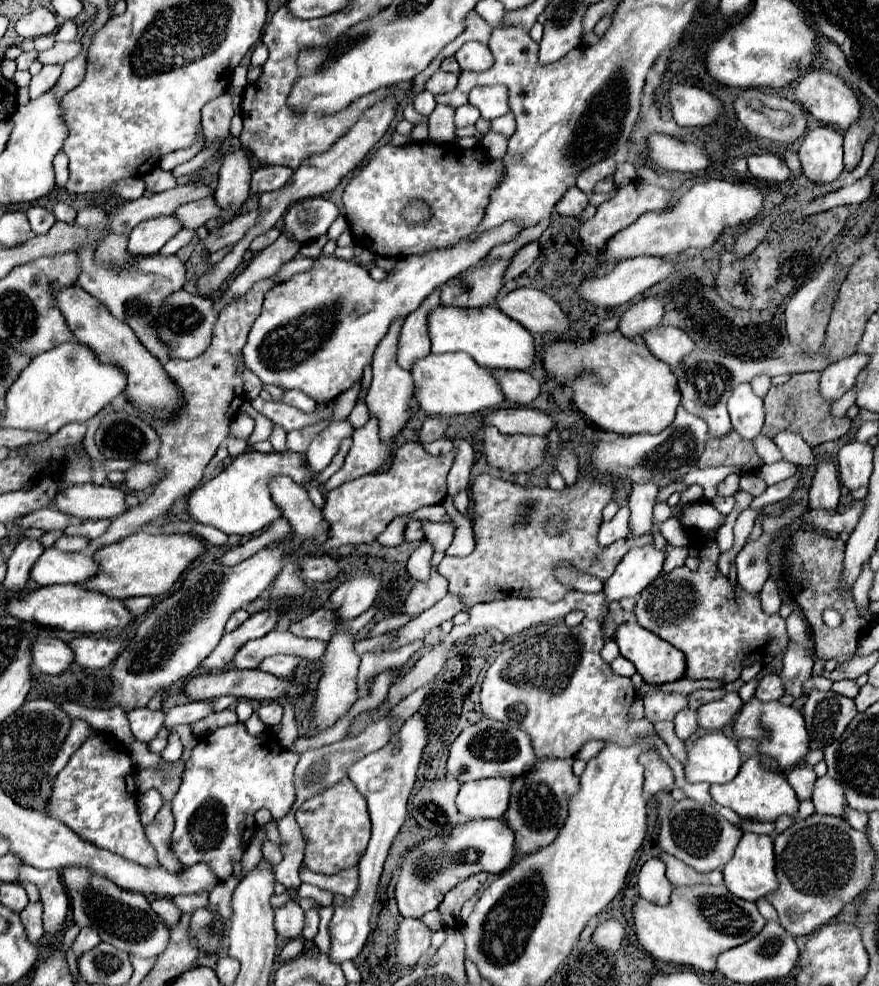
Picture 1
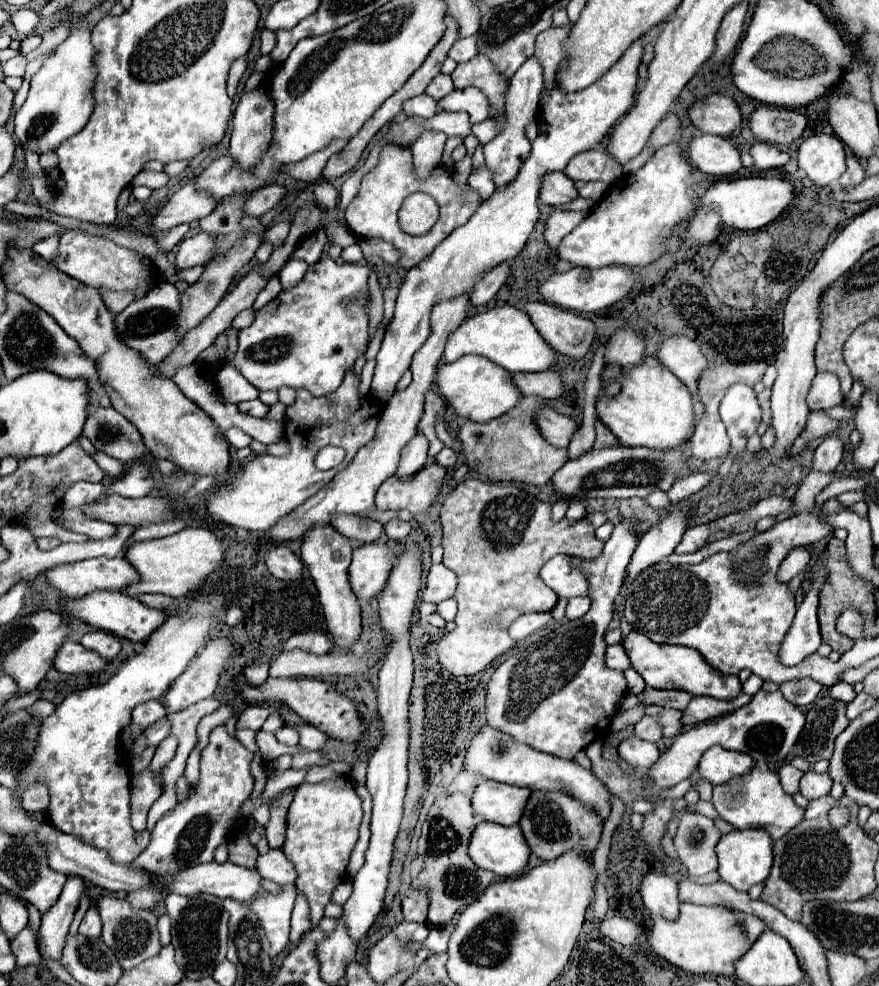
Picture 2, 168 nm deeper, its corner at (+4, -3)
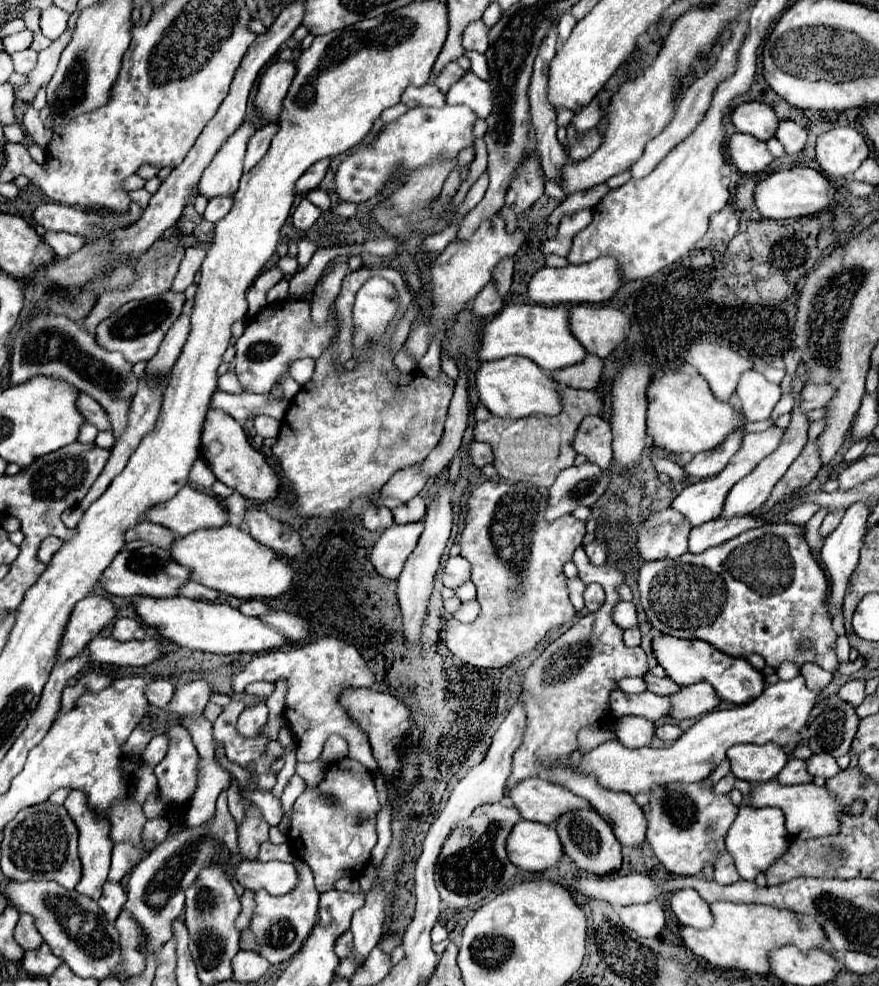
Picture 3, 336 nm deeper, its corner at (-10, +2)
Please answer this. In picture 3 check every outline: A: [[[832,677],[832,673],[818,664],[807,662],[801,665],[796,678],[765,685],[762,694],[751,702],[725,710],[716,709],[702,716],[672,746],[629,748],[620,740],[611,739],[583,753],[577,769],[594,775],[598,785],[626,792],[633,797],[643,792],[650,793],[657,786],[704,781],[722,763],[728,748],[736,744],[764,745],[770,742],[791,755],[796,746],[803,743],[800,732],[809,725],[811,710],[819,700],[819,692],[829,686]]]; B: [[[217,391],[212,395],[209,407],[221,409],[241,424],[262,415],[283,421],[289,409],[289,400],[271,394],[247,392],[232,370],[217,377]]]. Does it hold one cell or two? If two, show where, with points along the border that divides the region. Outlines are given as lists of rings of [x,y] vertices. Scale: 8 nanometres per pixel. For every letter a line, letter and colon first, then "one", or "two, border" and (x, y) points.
A: two, border (799, 675), (803, 677), (804, 682), (810, 689), (818, 692)
B: two, border (218, 390), (233, 393), (245, 391)

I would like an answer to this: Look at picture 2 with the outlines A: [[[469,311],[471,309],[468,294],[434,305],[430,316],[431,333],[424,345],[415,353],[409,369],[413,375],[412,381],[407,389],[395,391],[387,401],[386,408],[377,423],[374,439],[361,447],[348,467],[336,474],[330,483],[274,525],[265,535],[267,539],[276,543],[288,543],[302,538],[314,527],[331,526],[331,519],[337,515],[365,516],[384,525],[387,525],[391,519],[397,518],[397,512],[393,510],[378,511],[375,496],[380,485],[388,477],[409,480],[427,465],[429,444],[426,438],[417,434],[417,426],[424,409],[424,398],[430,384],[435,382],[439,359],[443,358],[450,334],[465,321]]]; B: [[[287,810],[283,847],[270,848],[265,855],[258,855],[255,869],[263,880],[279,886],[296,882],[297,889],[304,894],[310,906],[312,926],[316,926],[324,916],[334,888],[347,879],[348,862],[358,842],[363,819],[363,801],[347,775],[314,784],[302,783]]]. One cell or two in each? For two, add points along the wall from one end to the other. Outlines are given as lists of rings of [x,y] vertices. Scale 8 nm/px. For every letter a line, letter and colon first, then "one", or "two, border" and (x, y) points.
A: two, border (417, 434), (401, 449), (393, 476)
B: two, border (281, 848), (283, 855), (293, 865), (296, 874), (295, 881)

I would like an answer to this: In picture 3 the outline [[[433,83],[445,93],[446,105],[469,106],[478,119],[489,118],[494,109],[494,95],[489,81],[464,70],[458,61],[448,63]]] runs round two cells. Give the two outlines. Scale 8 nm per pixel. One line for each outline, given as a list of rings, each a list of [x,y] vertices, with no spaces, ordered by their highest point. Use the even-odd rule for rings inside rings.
[[[458,61],[450,62],[440,71],[438,77],[433,80],[433,83],[442,93],[447,93],[448,89],[450,89],[455,82],[462,79],[463,75],[466,75],[466,72],[464,68],[458,65]]]
[[[472,71],[455,82],[445,93],[446,105],[466,105],[478,115],[478,119],[489,118],[494,109],[494,95],[489,81],[481,80]]]

